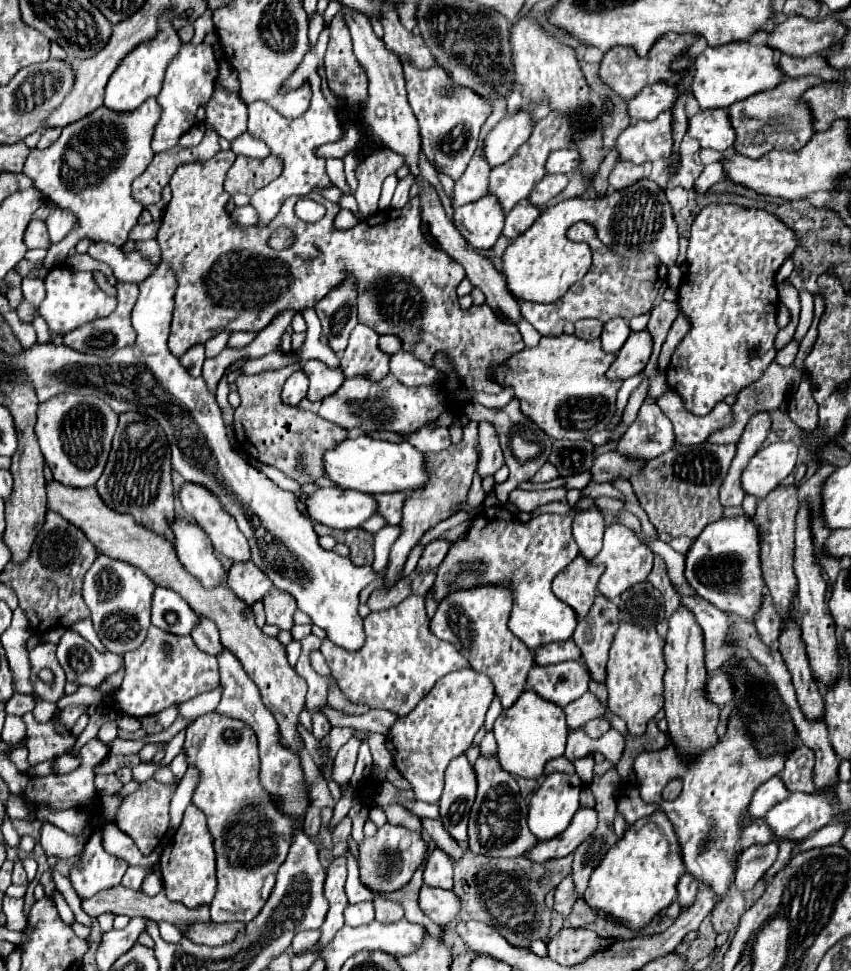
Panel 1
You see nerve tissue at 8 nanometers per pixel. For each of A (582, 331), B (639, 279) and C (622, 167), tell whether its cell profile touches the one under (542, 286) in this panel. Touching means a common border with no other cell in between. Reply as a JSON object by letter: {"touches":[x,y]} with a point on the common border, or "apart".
{"A":"apart","B":{"touches":[592,258]},"C":{"touches":[630,184]}}

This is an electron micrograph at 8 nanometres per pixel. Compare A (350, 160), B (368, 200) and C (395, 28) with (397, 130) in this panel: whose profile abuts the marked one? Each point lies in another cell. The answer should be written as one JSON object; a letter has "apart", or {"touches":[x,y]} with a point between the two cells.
{"A":"apart","B":{"touches":[392,151]},"C":{"touches":[389,49]}}

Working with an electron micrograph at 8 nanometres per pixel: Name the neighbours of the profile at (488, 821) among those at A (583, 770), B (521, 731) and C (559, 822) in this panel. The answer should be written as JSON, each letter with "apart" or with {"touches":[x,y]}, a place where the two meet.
{"A":"apart","B":{"touches":[504,768]},"C":{"touches":[527,823]}}

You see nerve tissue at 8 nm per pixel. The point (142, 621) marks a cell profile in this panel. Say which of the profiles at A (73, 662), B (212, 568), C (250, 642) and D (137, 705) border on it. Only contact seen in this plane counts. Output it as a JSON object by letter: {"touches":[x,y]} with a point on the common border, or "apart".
{"A":{"touches":[116,653]},"B":"apart","C":{"touches":[129,564]},"D":{"touches":[140,644]}}

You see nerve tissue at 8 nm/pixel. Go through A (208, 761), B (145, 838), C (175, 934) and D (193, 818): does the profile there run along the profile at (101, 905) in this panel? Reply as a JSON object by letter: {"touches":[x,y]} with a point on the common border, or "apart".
{"A":{"touches":[209,913]},"B":"apart","C":{"touches":[172,924]},"D":{"touches":[181,903]}}

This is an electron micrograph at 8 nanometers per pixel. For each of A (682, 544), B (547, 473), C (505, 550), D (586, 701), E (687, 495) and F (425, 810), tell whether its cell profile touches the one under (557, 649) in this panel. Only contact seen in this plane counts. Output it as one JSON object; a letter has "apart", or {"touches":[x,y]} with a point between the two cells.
{"A":"apart","B":"apart","C":{"touches":[552,642]},"D":"apart","E":"apart","F":"apart"}

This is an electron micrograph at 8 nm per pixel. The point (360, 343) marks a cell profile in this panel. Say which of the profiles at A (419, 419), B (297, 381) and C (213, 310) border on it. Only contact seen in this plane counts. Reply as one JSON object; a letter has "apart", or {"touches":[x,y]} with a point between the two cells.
{"A":{"touches":[368,377]},"B":"apart","C":{"touches":[371,328]}}

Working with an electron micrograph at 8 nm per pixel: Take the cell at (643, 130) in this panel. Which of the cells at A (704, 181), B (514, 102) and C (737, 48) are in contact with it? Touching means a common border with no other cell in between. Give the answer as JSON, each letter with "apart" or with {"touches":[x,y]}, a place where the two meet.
{"A":"apart","B":"apart","C":"apart"}

